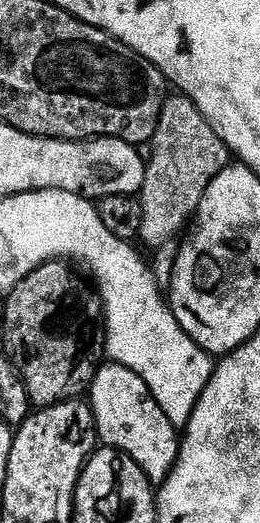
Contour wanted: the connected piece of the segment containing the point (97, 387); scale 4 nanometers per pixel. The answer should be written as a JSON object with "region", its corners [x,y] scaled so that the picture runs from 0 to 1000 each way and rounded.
{"region":[[[423,694],[369,713],[338,761],[373,778],[377,849],[473,853],[492,841],[638,841],[638,818],[662,809],[658,790],[588,763],[562,730],[531,713],[473,698]]]}

